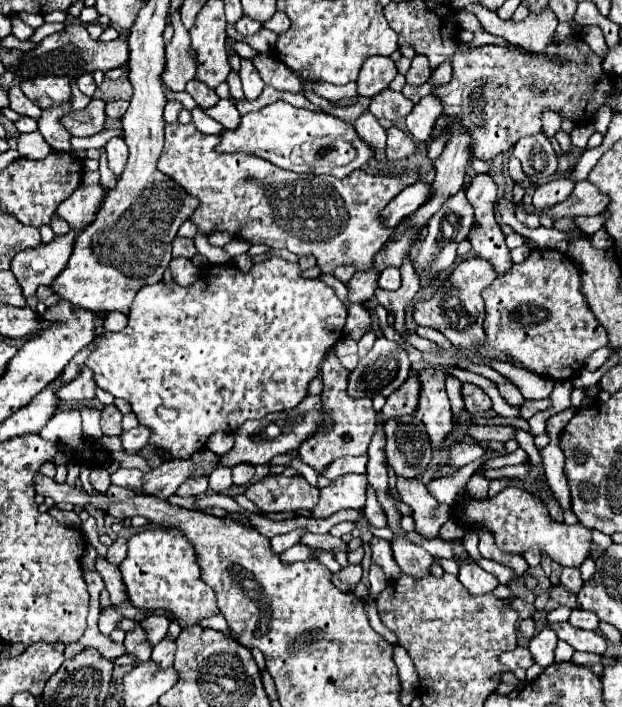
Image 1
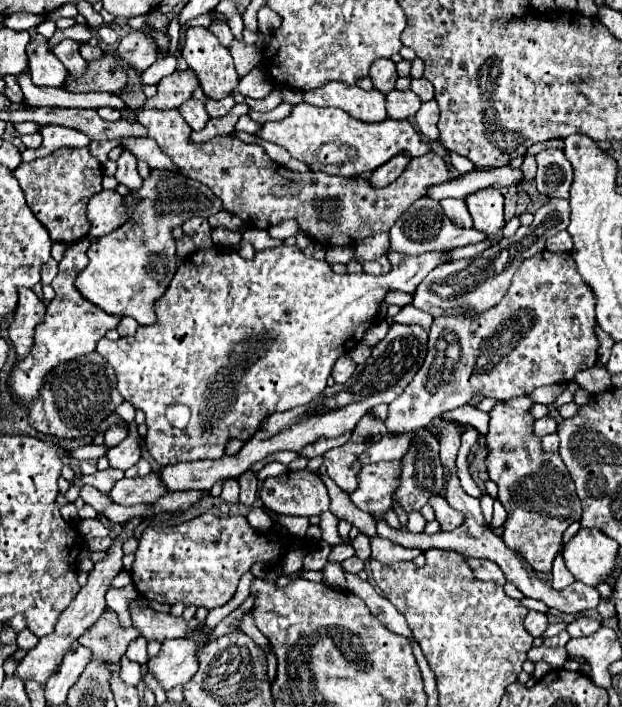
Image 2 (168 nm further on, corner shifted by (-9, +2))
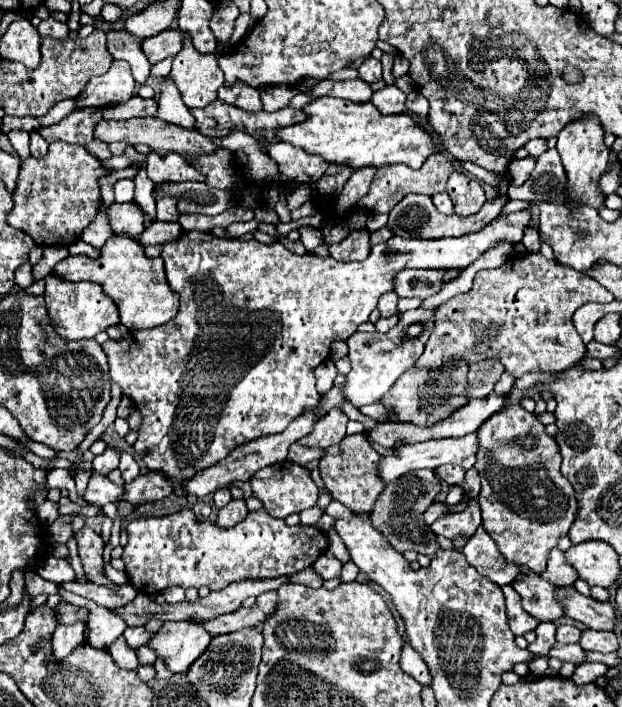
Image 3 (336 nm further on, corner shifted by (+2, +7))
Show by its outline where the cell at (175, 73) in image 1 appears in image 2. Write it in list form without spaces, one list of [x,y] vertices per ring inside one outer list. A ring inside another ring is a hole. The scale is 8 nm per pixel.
[[[192,68],[186,70],[176,70],[174,74],[166,76],[160,84],[158,84],[158,94],[154,98],[148,98],[144,108],[178,108],[180,104],[184,104],[192,92],[198,88],[198,78],[196,72],[192,72]]]

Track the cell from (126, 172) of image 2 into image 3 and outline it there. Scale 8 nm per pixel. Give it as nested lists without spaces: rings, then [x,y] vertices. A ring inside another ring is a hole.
[[[121,179],[115,183],[115,201],[117,203],[129,203],[133,201],[133,191],[135,191],[135,185],[131,179]]]

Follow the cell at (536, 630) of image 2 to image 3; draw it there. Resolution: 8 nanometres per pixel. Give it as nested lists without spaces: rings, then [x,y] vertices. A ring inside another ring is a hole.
[[[504,585],[501,589],[505,597],[507,617],[509,617],[511,631],[515,635],[525,635],[529,631],[535,631],[537,625],[539,625],[539,621],[523,610],[521,599],[519,599],[517,592],[513,590],[512,585]]]

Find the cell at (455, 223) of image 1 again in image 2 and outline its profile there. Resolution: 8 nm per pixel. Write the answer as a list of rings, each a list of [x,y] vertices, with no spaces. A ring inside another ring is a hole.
[[[444,200],[440,202],[446,216],[460,228],[472,228],[472,216],[468,214],[464,200]]]

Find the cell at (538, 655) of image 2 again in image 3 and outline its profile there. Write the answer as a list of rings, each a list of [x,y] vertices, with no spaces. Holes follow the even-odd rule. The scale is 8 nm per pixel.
[[[555,643],[553,649],[549,651],[549,657],[557,657],[557,659],[561,659],[563,663],[573,663],[573,665],[585,663],[585,653],[583,653],[583,649],[581,649],[579,643],[575,643],[575,645]]]

